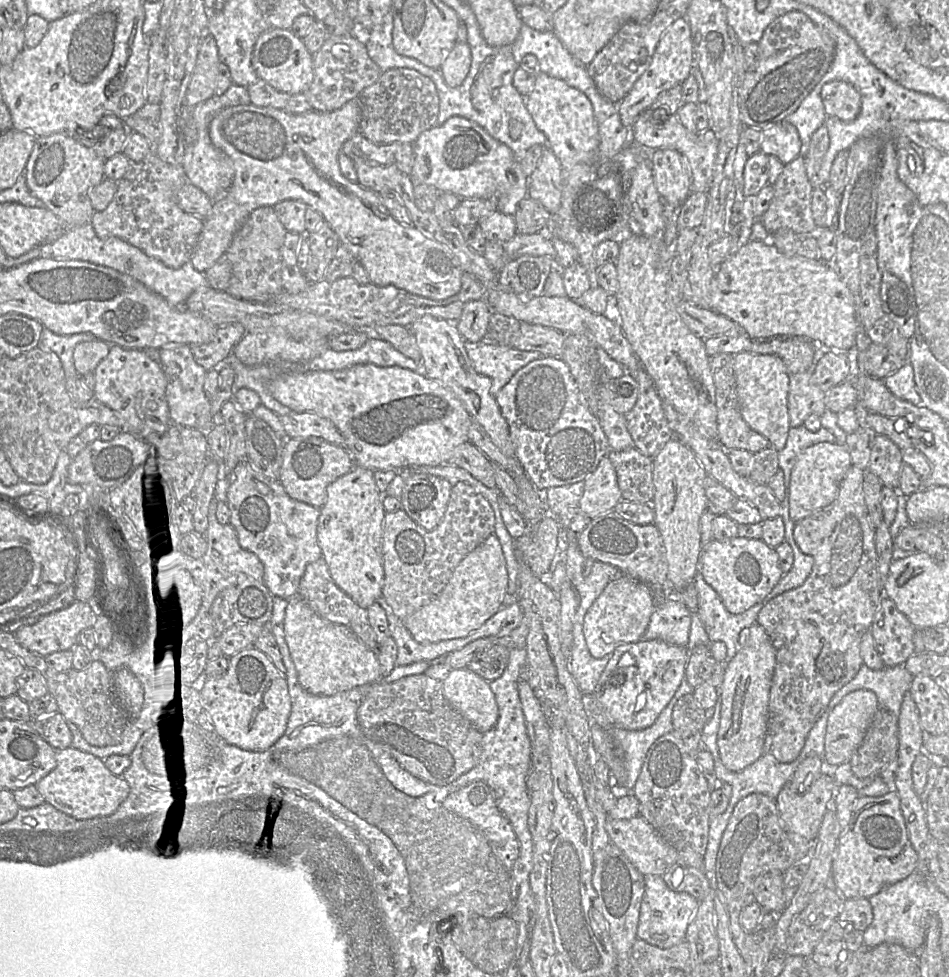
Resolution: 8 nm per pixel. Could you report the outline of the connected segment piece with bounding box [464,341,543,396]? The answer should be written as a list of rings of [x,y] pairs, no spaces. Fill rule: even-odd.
[[[465,341],[464,346],[475,371],[491,379],[490,393],[493,396],[519,369],[543,356],[539,352],[522,351],[488,341]]]

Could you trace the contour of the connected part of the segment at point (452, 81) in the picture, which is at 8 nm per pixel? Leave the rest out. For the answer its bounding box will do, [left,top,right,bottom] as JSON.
[438,42,471,87]

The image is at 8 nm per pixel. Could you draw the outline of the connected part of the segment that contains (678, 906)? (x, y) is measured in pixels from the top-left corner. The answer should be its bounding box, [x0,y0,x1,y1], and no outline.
[637,875,699,948]

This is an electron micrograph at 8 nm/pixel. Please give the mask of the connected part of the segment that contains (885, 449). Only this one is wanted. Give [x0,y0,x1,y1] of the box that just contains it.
[867,435,903,490]

